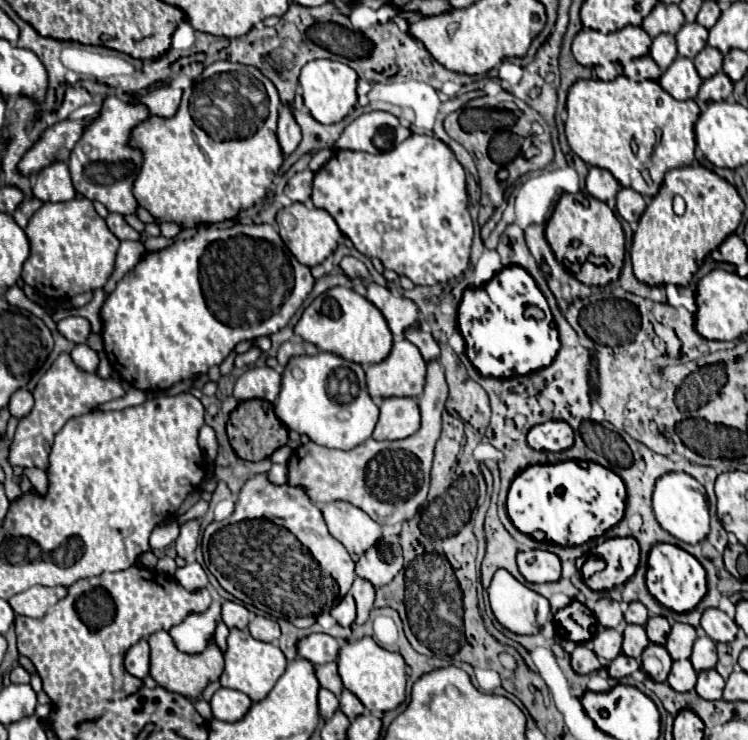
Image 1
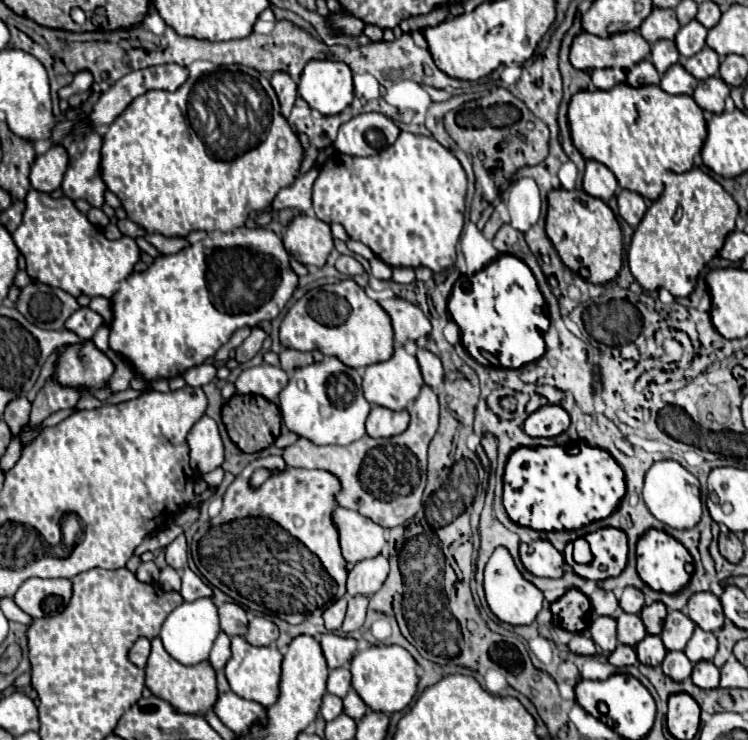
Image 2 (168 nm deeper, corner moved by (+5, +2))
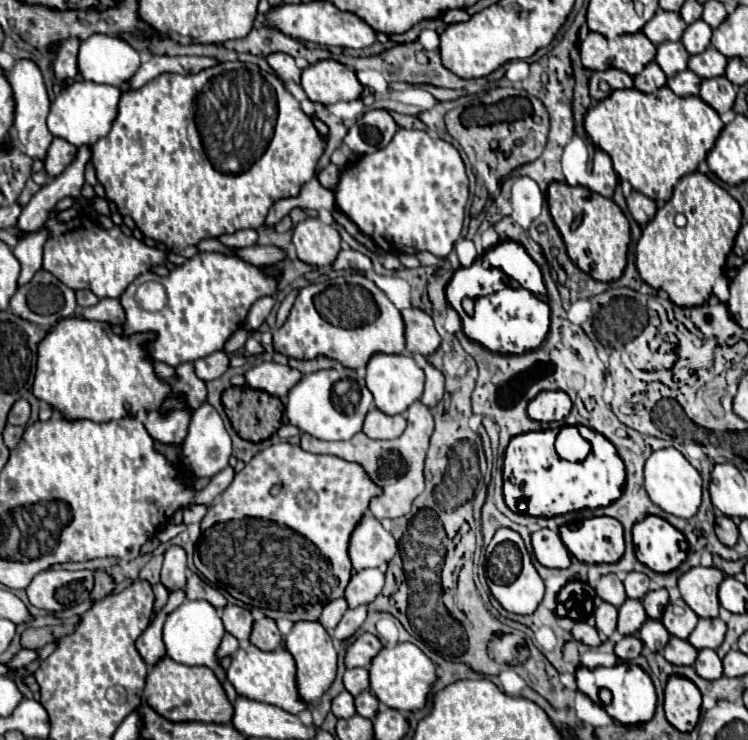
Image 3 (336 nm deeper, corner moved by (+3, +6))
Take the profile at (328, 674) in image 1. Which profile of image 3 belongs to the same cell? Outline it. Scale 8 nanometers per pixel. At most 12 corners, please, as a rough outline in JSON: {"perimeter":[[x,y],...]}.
{"perimeter":[[368,670],[344,672],[344,688],[358,696],[368,690]]}

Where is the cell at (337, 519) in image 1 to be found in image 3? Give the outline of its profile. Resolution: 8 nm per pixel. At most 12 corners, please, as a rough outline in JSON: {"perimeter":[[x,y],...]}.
{"perimeter":[[364,512],[348,546],[354,570],[384,566],[398,544]]}

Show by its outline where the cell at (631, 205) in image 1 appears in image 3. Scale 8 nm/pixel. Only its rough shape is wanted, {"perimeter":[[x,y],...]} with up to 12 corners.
{"perimeter":[[642,192],[626,196],[632,218],[646,226],[656,212],[656,202]]}

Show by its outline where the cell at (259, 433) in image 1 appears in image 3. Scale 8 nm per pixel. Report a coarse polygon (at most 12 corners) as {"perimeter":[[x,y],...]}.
{"perimeter":[[248,386],[226,394],[240,438],[262,442],[282,424],[280,398]]}

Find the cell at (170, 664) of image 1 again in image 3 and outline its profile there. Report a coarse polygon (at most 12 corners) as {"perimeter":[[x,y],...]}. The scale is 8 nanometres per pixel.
{"perimeter":[[170,656],[146,678],[144,698],[172,722],[228,724],[216,674]]}

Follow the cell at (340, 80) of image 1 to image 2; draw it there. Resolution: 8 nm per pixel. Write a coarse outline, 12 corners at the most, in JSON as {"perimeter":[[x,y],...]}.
{"perimeter":[[310,60],[298,92],[320,114],[354,98],[344,62]]}

